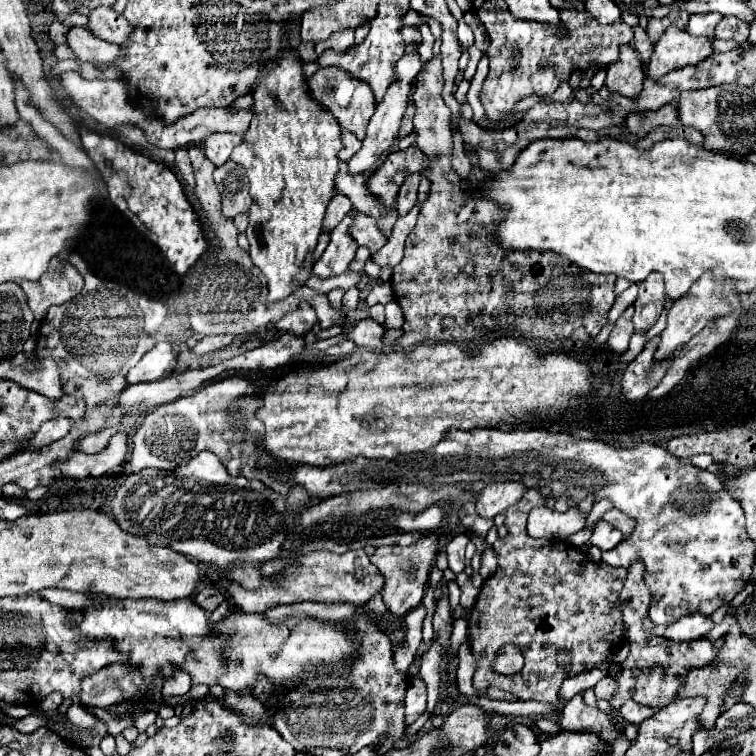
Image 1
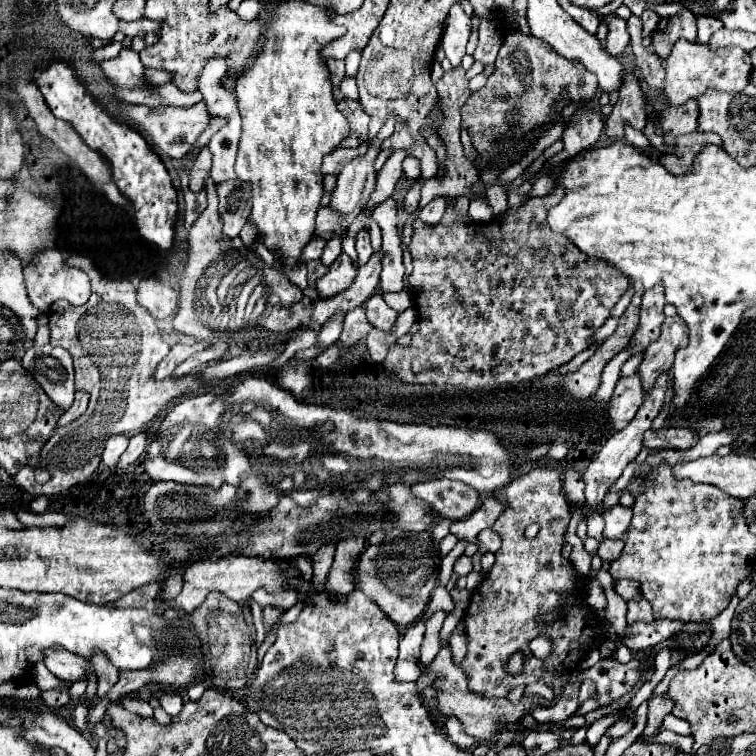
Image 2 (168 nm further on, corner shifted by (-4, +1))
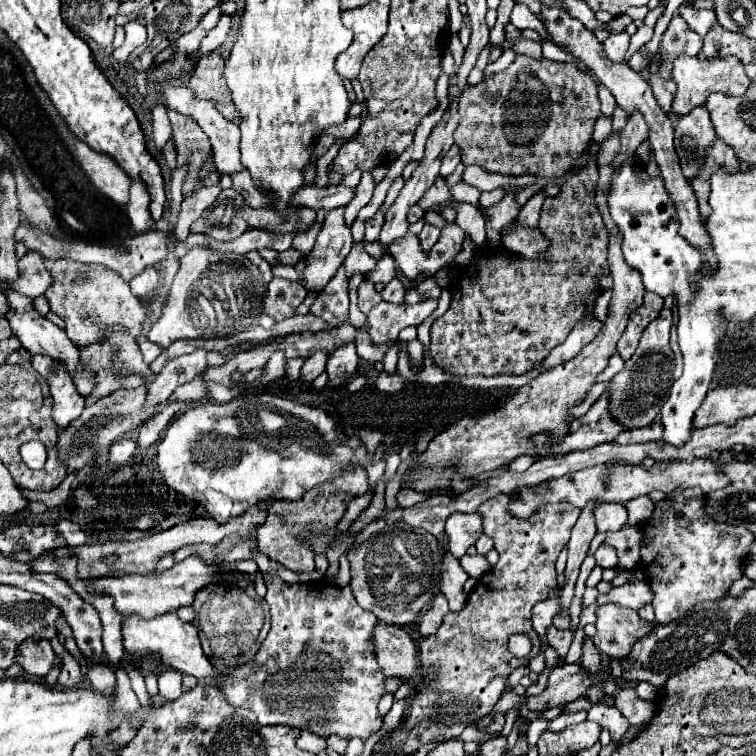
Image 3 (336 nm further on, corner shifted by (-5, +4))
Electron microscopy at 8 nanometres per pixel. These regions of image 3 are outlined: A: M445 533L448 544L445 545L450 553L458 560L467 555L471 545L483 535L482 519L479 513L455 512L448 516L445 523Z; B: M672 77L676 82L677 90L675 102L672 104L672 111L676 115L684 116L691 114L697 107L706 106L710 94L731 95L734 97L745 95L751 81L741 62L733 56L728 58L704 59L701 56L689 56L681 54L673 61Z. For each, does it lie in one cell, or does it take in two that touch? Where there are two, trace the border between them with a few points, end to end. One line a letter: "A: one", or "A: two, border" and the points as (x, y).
A: one
B: one

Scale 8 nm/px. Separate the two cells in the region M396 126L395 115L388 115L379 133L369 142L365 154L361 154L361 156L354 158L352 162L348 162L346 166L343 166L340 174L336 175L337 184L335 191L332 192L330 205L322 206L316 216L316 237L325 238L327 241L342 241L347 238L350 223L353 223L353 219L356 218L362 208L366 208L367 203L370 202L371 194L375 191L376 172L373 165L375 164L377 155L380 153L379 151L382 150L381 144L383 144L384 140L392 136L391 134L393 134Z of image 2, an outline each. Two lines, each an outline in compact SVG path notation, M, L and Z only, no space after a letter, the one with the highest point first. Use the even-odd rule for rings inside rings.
M388 115L379 133L369 142L365 154L348 162L340 174L336 175L337 184L332 192L330 206L346 215L346 227L353 223L357 214L370 202L371 194L376 187L376 172L373 165L379 151L382 150L381 144L392 136L396 126L395 115Z
M330 205L322 206L316 216L316 237L325 238L327 241L345 240L349 234L346 224L346 215L331 208Z

